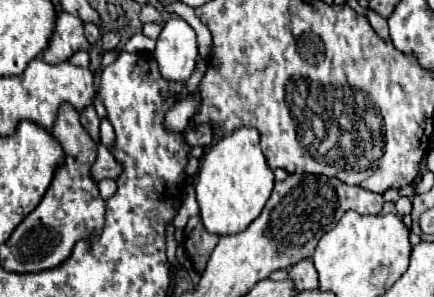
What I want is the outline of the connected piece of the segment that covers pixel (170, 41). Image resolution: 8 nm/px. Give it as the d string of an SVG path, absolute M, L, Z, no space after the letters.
M171 18L157 38L153 56L165 80L187 82L199 56L195 30L183 18Z

